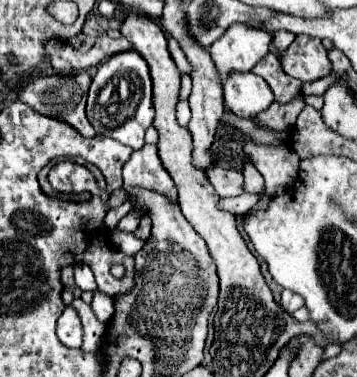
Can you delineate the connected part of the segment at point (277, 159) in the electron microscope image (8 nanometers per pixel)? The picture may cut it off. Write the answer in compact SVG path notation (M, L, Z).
M245 138L245 154L253 158L255 168L263 174L265 192L271 198L289 190L299 166L299 156L291 148L257 146L249 142L249 138Z

